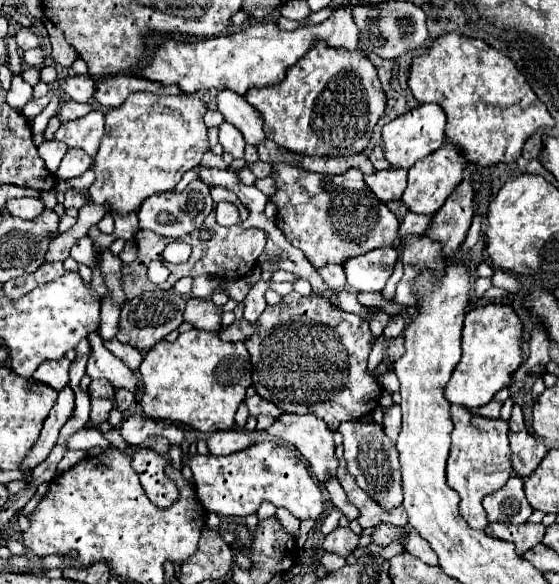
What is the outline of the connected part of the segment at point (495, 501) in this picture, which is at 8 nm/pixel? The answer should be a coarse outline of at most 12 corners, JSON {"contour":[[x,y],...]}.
{"contour":[[524,479],[484,497],[488,521],[526,523],[532,507]]}

